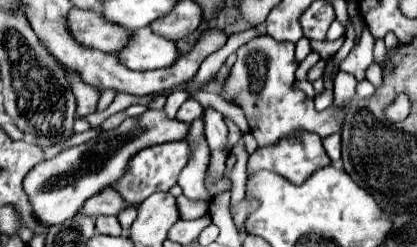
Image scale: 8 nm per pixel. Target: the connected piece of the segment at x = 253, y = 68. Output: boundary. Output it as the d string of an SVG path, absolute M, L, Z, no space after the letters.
M260 35L250 39L246 45L238 47L236 51L238 59L228 75L228 89L224 89L224 97L228 101L236 101L248 119L248 125L252 129L252 135L256 137L258 145L276 145L282 139L290 137L294 131L310 131L320 137L328 137L336 131L340 131L346 107L330 105L324 111L314 111L312 99L294 89L294 73L298 69L298 61L294 57L294 43L288 41L276 41L268 35Z

